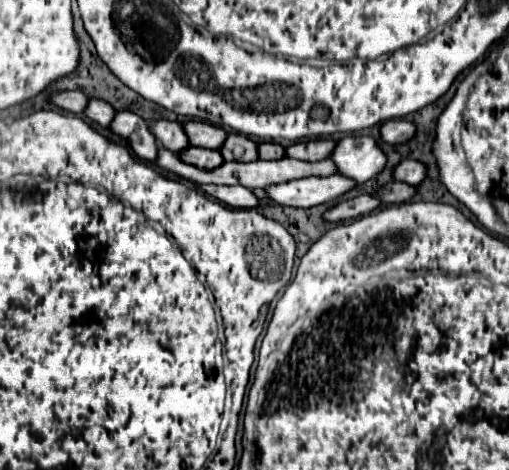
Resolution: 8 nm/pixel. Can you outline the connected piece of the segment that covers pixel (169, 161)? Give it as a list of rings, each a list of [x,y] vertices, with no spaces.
[[[158,149],[158,159],[154,161],[160,169],[166,169],[166,171],[172,171],[184,179],[190,179],[194,183],[214,183],[214,185],[242,185],[246,189],[256,189],[256,187],[268,187],[268,185],[274,185],[274,183],[284,183],[284,181],[292,181],[292,179],[302,179],[302,177],[326,177],[326,175],[332,175],[336,173],[334,171],[334,165],[332,161],[328,159],[322,159],[318,163],[306,163],[306,161],[298,161],[298,159],[278,159],[278,161],[252,161],[252,163],[222,163],[220,167],[216,169],[198,169],[194,165],[186,165],[184,161],[180,161],[180,157],[168,149]]]

